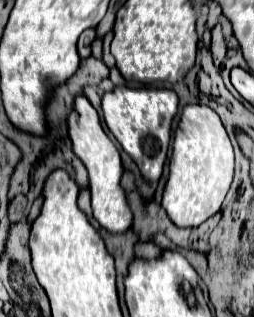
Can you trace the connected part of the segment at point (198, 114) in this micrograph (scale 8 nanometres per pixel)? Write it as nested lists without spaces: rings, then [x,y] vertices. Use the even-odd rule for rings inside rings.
[[[185,105],[175,129],[169,179],[161,199],[161,207],[177,227],[197,227],[221,209],[233,181],[233,161],[233,145],[219,115],[207,105]]]

